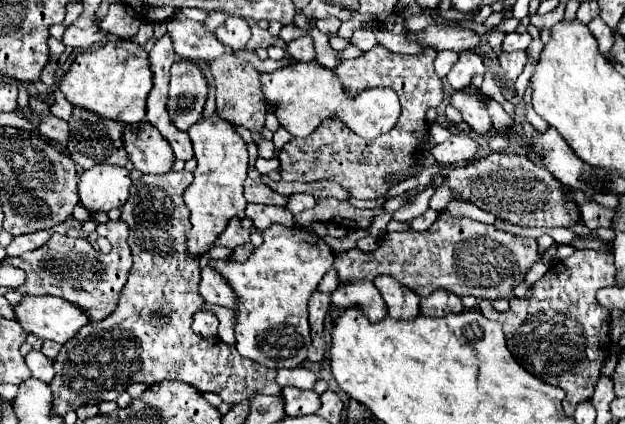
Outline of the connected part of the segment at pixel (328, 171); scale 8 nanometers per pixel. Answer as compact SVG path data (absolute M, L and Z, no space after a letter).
M376 45L364 57L342 61L334 71L342 79L346 91L350 91L352 95L356 95L366 87L382 87L382 85L398 93L402 115L398 117L396 129L376 137L372 143L360 139L342 121L336 119L322 121L322 125L312 135L304 139L292 137L280 149L278 159L280 159L282 179L302 181L302 183L330 179L340 183L356 199L384 197L392 187L386 181L386 175L396 171L408 171L416 165L416 153L420 151L422 141L428 137L426 109L442 103L442 81L434 73L434 59L436 59L436 51L432 49L428 49L418 57L402 55L402 59L396 59L396 53L388 49L380 49L380 45Z

